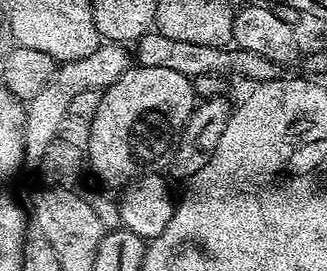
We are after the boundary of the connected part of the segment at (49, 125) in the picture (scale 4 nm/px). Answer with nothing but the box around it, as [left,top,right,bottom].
[24,41,130,164]

